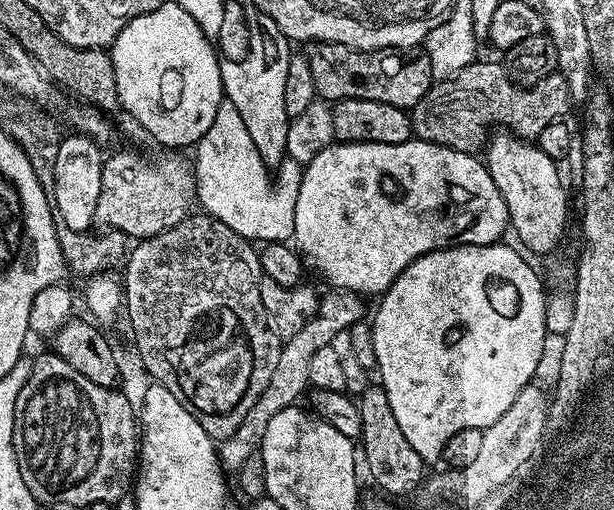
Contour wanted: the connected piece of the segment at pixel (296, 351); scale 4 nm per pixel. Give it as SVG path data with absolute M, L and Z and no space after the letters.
M332 289L327 293L331 294L324 293L320 297L317 312L305 324L305 328L301 328L301 332L297 332L297 336L286 339L280 345L277 368L273 368L273 376L269 380L269 384L265 384L265 392L261 392L257 404L253 404L253 408L249 408L249 416L245 416L245 420L241 422L241 428L237 428L237 432L233 432L233 436L222 439L218 451L219 461L224 471L238 472L245 464L245 460L249 460L249 456L260 453L265 428L269 428L269 420L273 420L273 416L277 416L277 412L294 406L300 401L299 397L302 396L303 389L308 389L309 386L307 373L313 352L317 352L317 348L330 346L333 336L337 336L337 332L347 332L354 322L364 321L364 299L360 295L348 290L337 289Z

